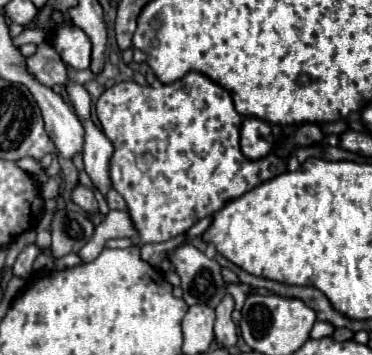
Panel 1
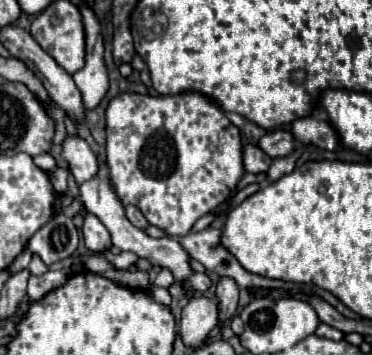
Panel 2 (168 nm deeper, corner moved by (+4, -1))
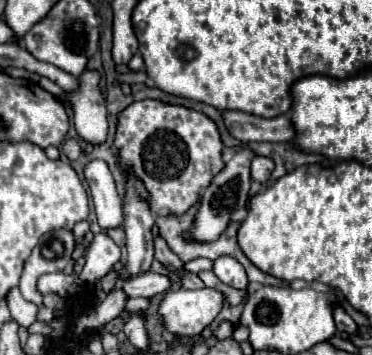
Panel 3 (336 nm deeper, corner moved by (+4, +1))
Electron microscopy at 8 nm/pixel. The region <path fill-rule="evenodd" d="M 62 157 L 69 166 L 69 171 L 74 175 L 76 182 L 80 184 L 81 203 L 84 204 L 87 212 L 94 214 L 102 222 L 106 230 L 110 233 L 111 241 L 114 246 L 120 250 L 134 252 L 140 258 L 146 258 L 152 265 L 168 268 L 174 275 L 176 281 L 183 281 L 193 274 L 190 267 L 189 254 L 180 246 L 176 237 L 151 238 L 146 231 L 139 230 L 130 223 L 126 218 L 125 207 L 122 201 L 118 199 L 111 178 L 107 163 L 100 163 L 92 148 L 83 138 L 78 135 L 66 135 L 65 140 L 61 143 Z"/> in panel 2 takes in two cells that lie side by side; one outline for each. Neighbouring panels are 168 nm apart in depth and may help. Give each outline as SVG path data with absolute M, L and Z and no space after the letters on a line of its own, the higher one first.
M66 135L61 143L62 157L79 184L96 178L100 162L92 148L78 135Z
M100 163L100 171L96 178L88 180L88 182L81 183L79 186L81 203L84 204L87 212L94 214L96 218L102 222L106 230L110 233L111 241L114 246L120 250L128 250L134 252L140 258L146 258L152 265L168 268L174 275L176 281L183 281L193 274L193 269L190 267L189 254L184 251L183 246L180 246L176 237L165 238L151 238L146 234L146 231L139 230L136 226L130 223L126 218L125 207L122 201L118 199L113 185L111 185L111 178L109 177L109 169L107 163Z

